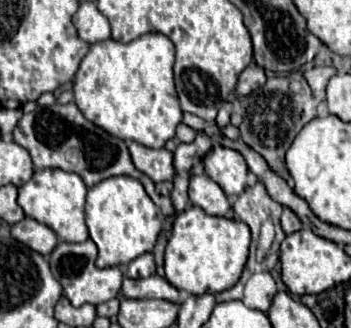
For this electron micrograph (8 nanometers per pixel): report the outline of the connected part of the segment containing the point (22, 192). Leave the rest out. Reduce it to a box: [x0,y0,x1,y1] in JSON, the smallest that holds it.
[18,170,88,242]

